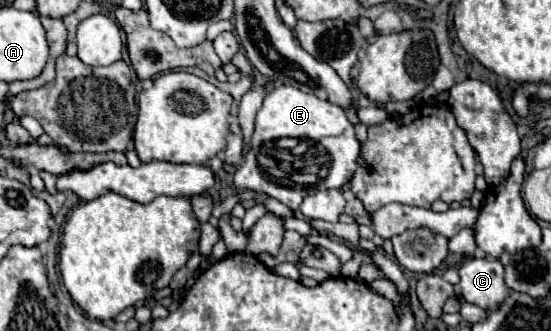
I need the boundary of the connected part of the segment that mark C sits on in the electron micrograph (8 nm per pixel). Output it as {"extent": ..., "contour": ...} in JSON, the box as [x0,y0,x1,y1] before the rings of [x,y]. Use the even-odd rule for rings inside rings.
{"extent":[455,259,509,311],"contour":[[[467,259],[459,267],[459,277],[461,281],[455,285],[457,299],[465,299],[485,311],[495,311],[509,295],[503,281],[503,265],[497,259]]]}

